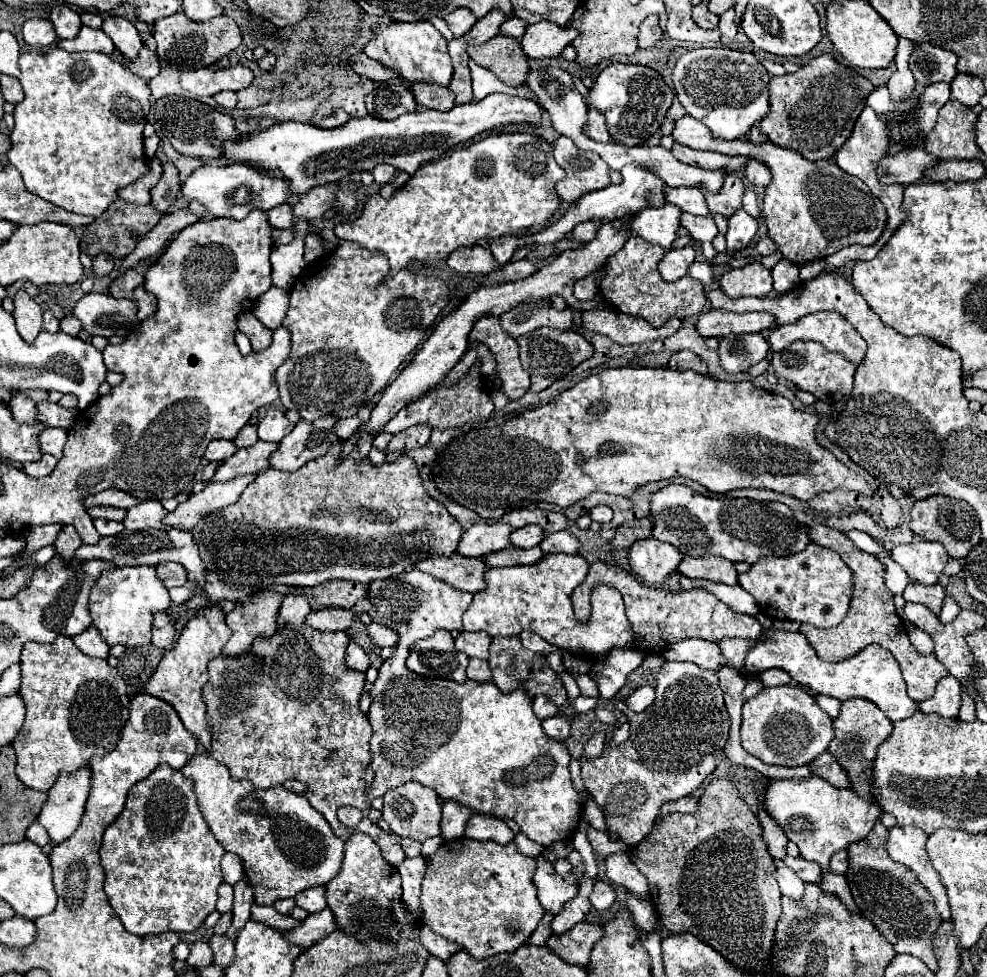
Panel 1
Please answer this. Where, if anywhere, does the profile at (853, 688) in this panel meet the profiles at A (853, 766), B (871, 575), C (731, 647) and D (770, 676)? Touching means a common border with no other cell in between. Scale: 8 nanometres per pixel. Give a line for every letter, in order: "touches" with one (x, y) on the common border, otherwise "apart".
A: touches (874, 704)
B: touches (859, 652)
C: touches (745, 654)
D: touches (777, 668)

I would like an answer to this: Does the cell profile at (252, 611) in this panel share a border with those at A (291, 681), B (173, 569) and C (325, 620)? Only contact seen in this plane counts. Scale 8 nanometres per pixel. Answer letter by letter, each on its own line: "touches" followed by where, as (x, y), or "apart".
A: touches (251, 645)
B: apart
C: apart

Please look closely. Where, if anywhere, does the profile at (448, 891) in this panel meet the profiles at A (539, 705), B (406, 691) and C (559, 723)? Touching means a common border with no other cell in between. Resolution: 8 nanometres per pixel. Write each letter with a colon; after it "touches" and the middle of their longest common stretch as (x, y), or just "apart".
A: apart
B: touches (487, 840)
C: apart

